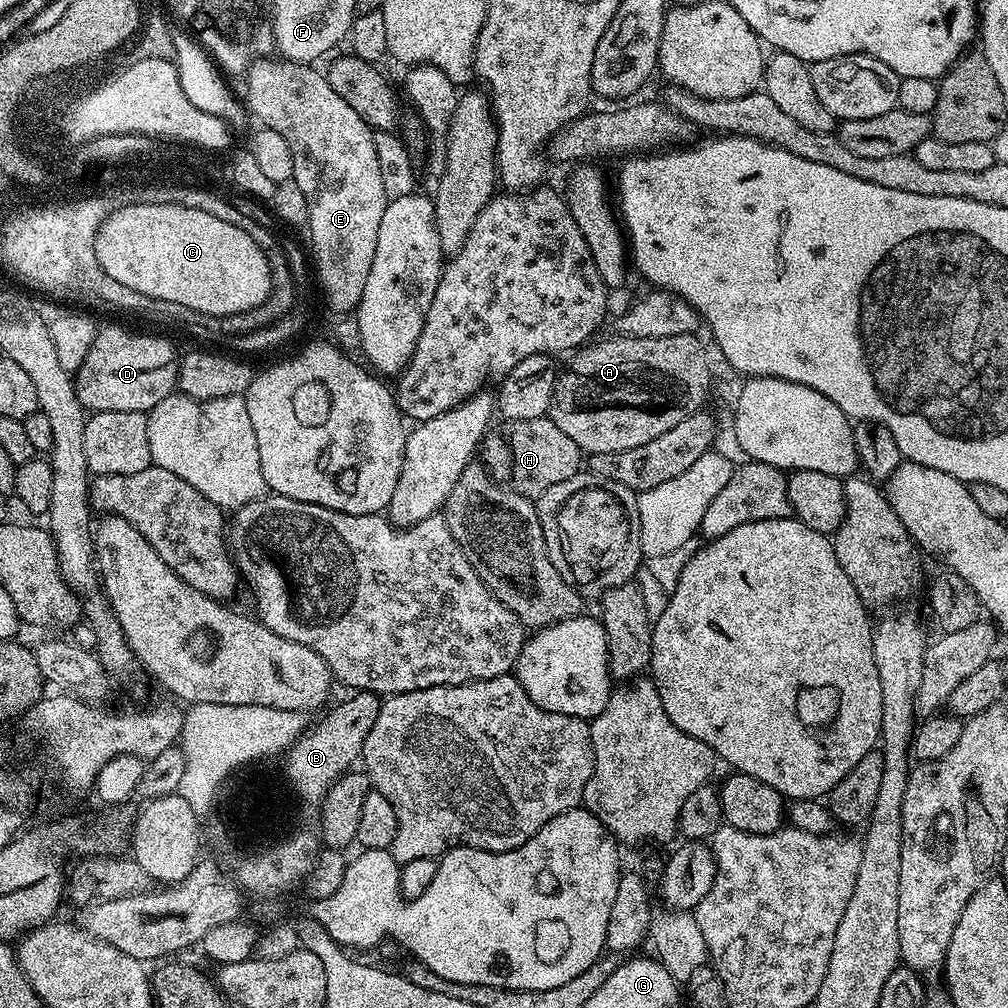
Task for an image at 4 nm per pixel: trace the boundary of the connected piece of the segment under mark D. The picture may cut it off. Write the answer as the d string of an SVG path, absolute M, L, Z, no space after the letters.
M104 328L97 331L94 346L86 362L74 373L76 393L89 412L130 410L149 413L158 402L173 395L178 384L180 360L176 348L164 336L131 332L128 328Z

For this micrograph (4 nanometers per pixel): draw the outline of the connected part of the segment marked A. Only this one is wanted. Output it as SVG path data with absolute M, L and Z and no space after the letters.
M612 334L609 340L597 339L581 347L571 357L572 369L556 377L550 419L562 434L574 438L584 454L634 450L634 446L674 430L682 418L690 418L690 414L705 407L704 399L712 388L712 368L698 337L674 334L670 338L634 338Z

